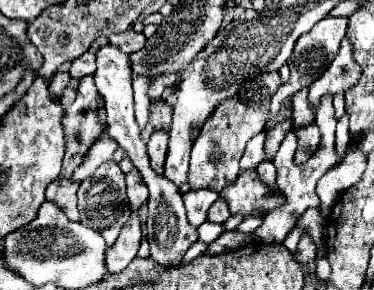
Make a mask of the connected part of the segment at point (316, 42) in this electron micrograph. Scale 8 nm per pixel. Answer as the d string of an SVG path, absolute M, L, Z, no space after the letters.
M325 17L325 19L321 19L321 23L317 23L317 27L313 27L311 31L307 31L305 35L301 35L301 39L297 39L293 55L289 57L289 63L287 63L289 69L291 69L291 79L283 87L279 87L279 91L271 97L269 119L267 121L271 121L279 113L281 103L287 97L291 97L299 89L311 85L317 77L321 77L321 73L325 71L325 67L329 67L329 63L335 59L335 55L339 51L339 43L341 43L345 31L347 31L347 19L345 17Z

